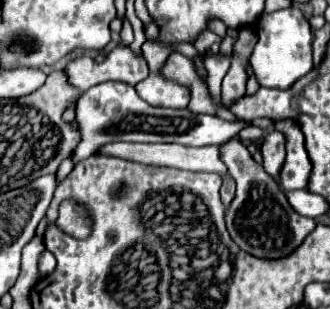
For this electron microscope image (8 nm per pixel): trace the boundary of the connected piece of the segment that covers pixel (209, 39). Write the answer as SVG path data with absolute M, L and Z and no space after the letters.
M206 30L206 32L202 32L202 34L200 34L200 38L196 40L194 48L196 48L196 50L198 50L198 54L202 54L202 56L212 56L212 54L218 54L220 42L222 42L222 38L220 38L220 36L216 36L214 32Z

